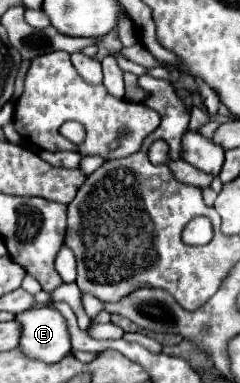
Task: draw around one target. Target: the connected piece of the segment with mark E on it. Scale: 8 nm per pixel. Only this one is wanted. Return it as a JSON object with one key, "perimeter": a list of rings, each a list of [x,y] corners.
{"perimeter":[[[50,306],[16,314],[22,324],[20,348],[42,362],[58,362],[70,354],[70,334],[64,316]]]}

